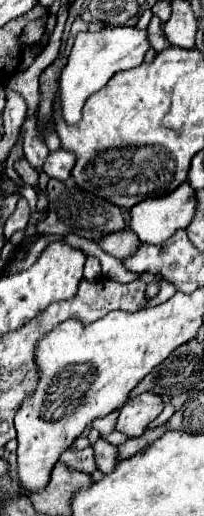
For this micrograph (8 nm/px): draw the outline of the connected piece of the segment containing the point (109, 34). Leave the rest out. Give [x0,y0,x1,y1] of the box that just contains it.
[59,26,149,124]

